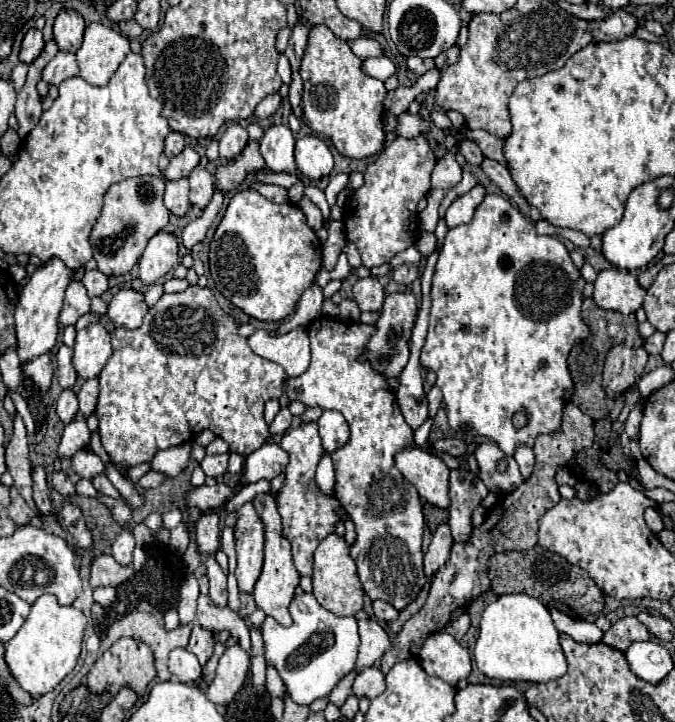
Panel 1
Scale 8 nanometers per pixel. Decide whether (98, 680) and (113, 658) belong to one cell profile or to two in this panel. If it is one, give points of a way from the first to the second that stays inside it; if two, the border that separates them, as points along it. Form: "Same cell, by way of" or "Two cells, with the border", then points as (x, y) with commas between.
Same cell, by way of (110, 670)

